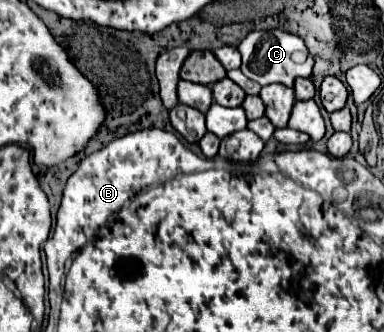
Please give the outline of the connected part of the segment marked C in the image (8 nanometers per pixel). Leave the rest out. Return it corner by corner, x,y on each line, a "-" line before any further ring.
270,29
270,31
252,31
244,37
244,41
238,45
238,51
242,55
242,67
240,71
260,83
260,85
272,85
282,83
286,87
294,87
296,77
310,77
314,59
308,53
304,41
298,35
286,33
282,29

